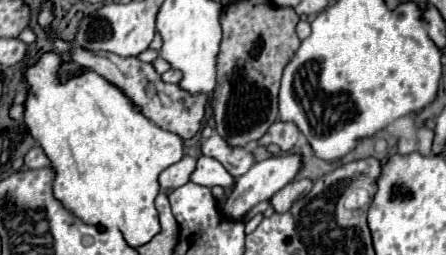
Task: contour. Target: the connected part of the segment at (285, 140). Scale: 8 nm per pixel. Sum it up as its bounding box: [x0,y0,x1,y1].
[257,121,299,151]

